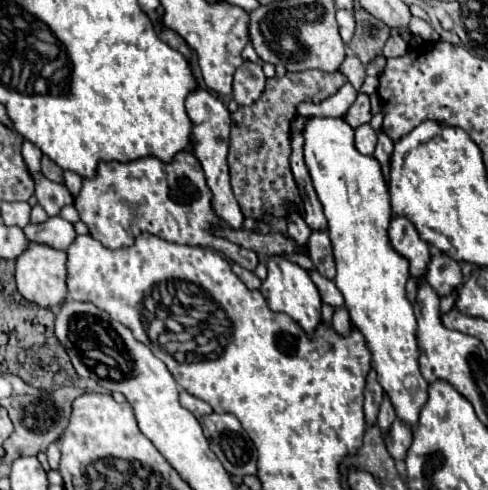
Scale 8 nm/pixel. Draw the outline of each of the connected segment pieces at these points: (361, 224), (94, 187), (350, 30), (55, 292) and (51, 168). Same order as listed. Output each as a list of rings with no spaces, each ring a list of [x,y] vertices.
[[[308,118],[304,130],[306,146],[304,158],[316,188],[316,194],[324,206],[324,214],[328,220],[328,236],[332,240],[332,250],[336,258],[336,286],[346,300],[346,308],[350,312],[352,324],[362,332],[372,350],[374,370],[378,374],[378,384],[388,394],[396,418],[404,418],[408,426],[416,426],[416,418],[420,418],[420,410],[424,402],[428,402],[428,382],[420,374],[420,346],[416,338],[416,316],[412,302],[406,296],[406,282],[410,278],[408,258],[400,256],[392,250],[388,240],[388,224],[392,218],[392,208],[388,206],[388,186],[384,182],[380,164],[372,156],[364,156],[354,146],[354,130],[348,126],[344,118]]]
[[[180,152],[170,164],[164,164],[158,158],[142,158],[126,164],[100,162],[96,178],[84,178],[76,208],[80,220],[88,226],[90,236],[110,250],[132,246],[140,232],[148,232],[176,244],[214,248],[242,268],[254,272],[258,266],[254,250],[246,250],[212,234],[212,228],[220,224],[220,220],[212,212],[210,198],[212,194],[206,186],[200,162],[192,152]]]
[[[338,10],[336,12],[336,20],[340,26],[340,36],[344,42],[350,42],[352,34],[354,34],[354,12],[352,10]]]
[[[30,244],[28,250],[16,258],[16,284],[20,294],[46,310],[58,308],[60,302],[66,302],[68,284],[66,284],[66,252],[54,250],[42,244]]]
[[[42,156],[42,174],[52,182],[64,184],[64,170],[58,164],[54,164],[48,156]]]

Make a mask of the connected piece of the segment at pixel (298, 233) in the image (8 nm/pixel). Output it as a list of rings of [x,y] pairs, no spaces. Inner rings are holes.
[[[292,212],[288,216],[288,238],[292,238],[292,242],[304,242],[304,246],[308,246],[308,234],[312,234],[312,230],[296,212]]]

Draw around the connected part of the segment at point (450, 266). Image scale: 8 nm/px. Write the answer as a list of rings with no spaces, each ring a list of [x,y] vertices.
[[[446,254],[432,256],[426,268],[426,282],[440,294],[446,296],[450,294],[456,286],[462,284],[462,272],[460,264]]]

